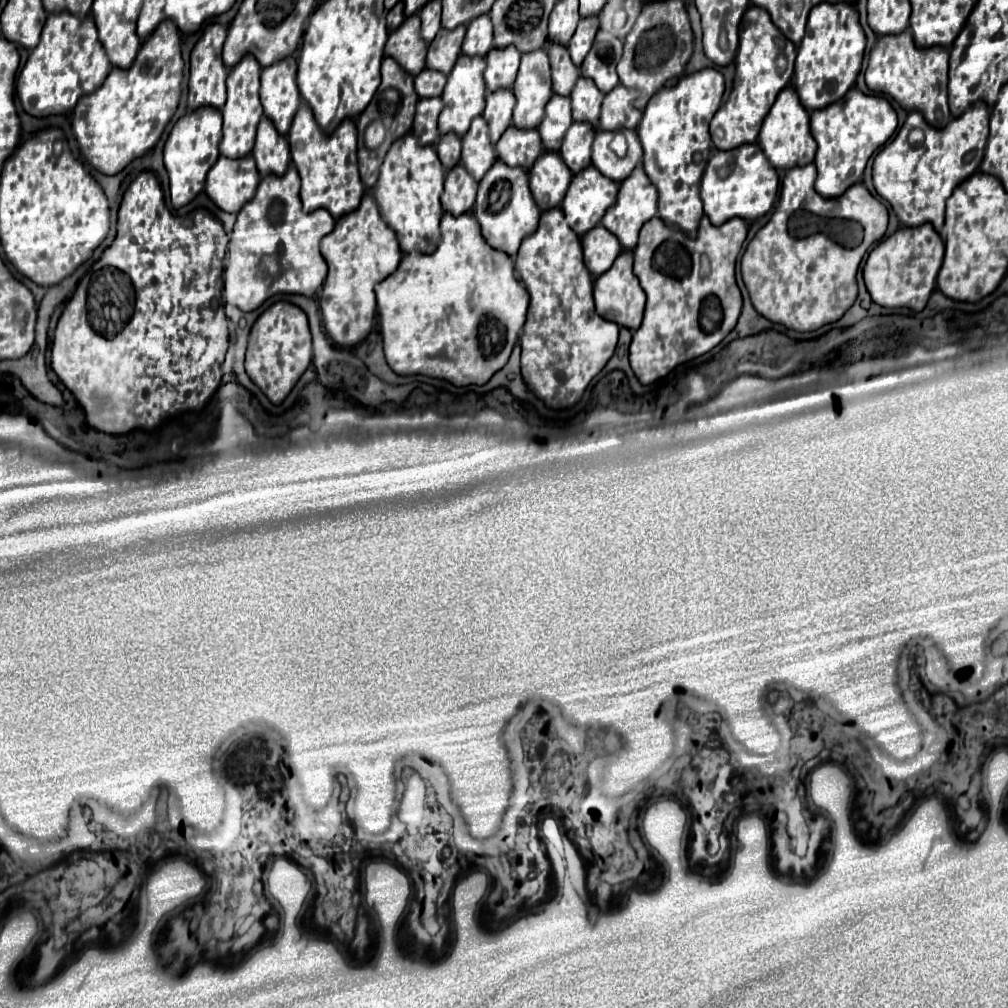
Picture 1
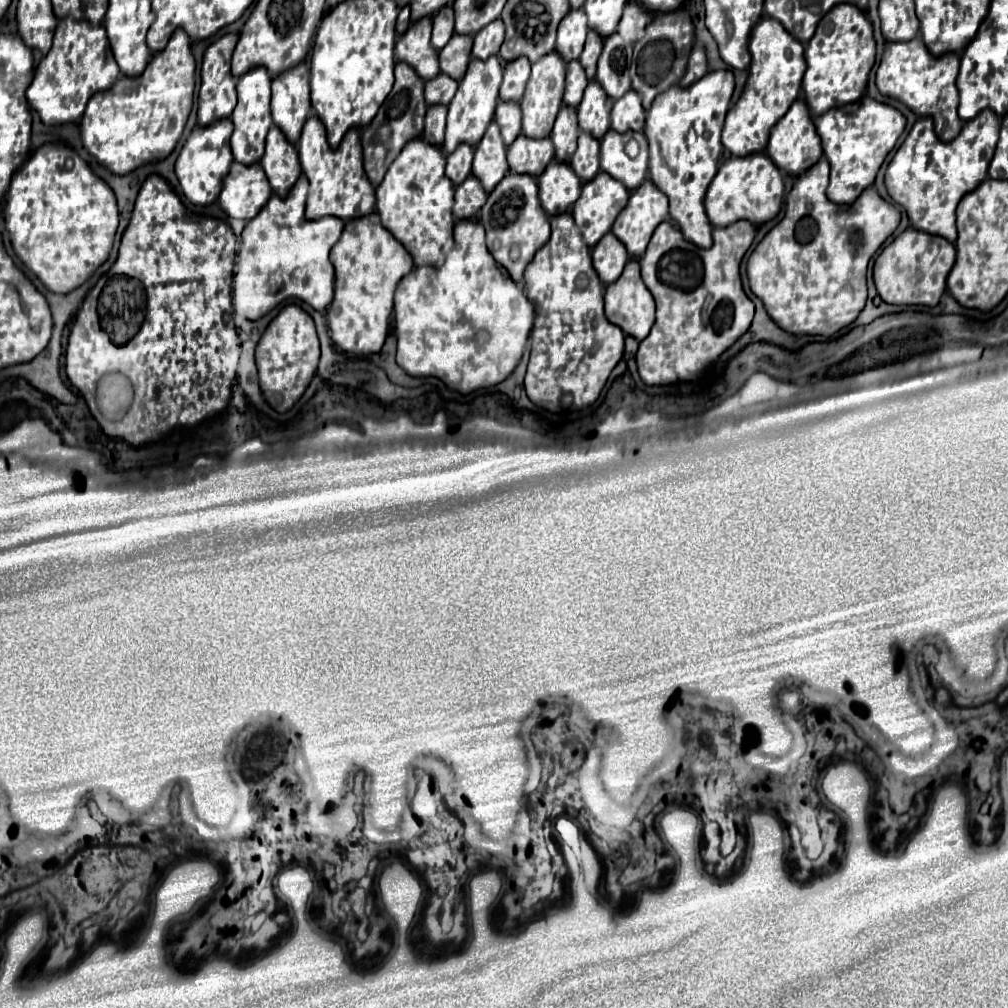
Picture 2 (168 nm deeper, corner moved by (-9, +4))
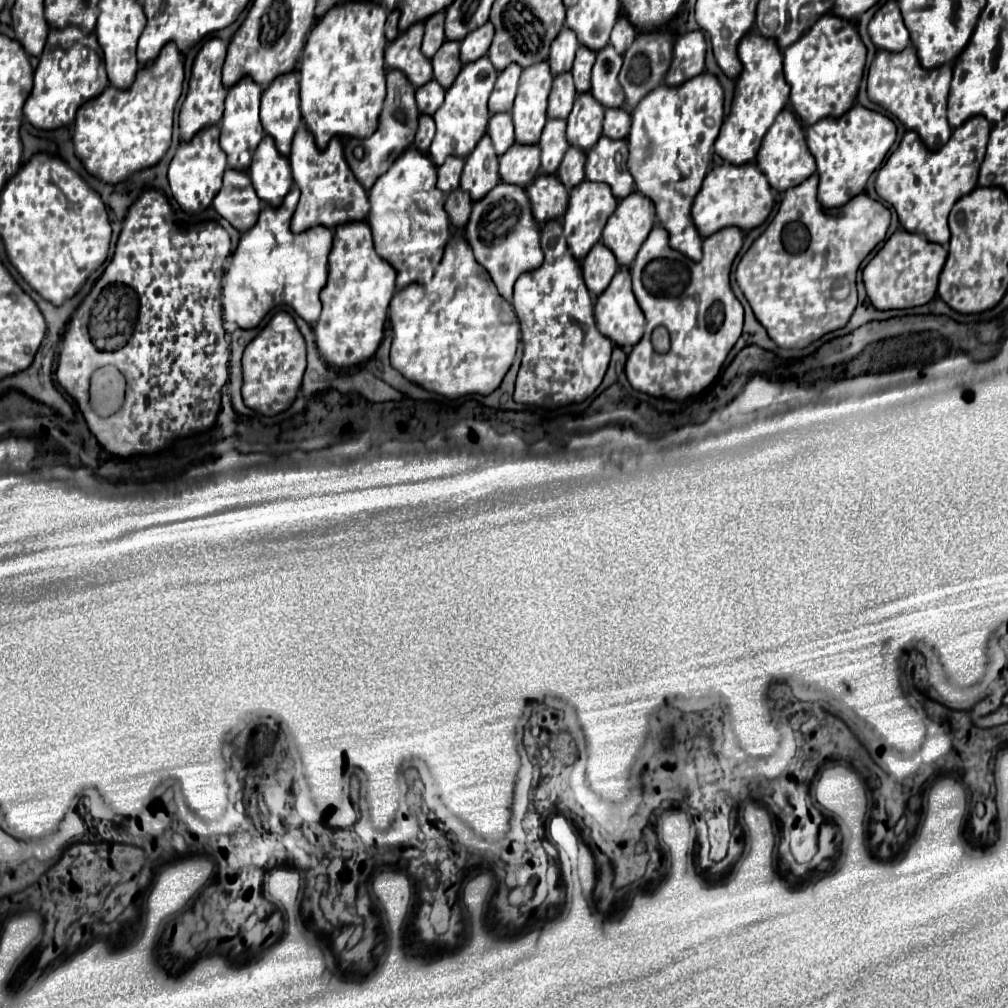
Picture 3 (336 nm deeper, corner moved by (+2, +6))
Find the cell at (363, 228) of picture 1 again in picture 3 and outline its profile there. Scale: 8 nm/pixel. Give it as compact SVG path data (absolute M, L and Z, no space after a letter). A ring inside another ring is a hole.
M348 222L336 228L328 282L320 292L322 316L314 324L318 352L328 364L352 368L374 356L384 336L388 304L396 290L394 280L396 270L376 254L366 222Z

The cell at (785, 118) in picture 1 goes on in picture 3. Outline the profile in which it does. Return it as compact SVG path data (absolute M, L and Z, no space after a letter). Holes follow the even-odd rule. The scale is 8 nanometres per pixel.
M782 110L778 114L776 122L766 132L766 136L762 140L762 146L758 150L758 156L756 156L756 166L764 172L770 186L778 192L784 192L784 190L804 182L808 176L812 176L816 172L816 162L814 162L814 156L810 154L810 150L806 146L802 126L790 110Z

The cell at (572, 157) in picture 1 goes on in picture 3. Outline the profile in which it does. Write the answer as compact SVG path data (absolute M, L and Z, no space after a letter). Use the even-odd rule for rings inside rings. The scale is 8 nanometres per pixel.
M570 146L558 168L558 180L568 190L572 190L576 184L580 184L584 180L584 162L586 162L586 154L580 148Z

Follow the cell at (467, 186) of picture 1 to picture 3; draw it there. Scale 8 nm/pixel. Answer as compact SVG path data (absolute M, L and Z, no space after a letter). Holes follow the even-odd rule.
M456 190L456 192L448 194L448 198L446 198L446 212L448 212L448 218L450 218L452 226L464 228L466 222L468 222L470 210L472 210L472 200L470 200L468 192Z

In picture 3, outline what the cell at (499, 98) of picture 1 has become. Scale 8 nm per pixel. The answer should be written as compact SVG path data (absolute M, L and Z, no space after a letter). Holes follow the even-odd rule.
M494 114L488 124L488 136L496 148L496 154L502 156L514 144L514 126L510 114Z

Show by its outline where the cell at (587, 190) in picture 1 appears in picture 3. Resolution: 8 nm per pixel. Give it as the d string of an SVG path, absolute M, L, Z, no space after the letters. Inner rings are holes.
M584 180L570 192L568 210L564 216L564 234L566 234L568 248L576 260L582 260L590 252L590 248L600 240L606 220L616 210L616 206L618 206L618 200L612 196L612 190L608 188L608 184Z

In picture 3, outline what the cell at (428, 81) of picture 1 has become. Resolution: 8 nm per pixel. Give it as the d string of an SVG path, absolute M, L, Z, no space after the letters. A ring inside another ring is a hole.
M430 80L428 84L424 84L416 90L416 102L418 102L418 108L422 114L432 116L444 102L444 88L436 80Z

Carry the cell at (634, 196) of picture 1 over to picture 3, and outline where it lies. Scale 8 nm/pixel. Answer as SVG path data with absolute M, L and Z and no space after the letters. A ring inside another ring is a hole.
M640 192L620 200L616 212L608 218L602 242L616 256L622 268L630 268L642 242L654 226L654 204Z

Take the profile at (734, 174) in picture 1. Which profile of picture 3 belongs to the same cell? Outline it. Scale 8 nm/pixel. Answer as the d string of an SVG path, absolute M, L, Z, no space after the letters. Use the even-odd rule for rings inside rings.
M752 162L734 166L722 164L712 168L702 184L702 190L692 204L692 222L702 238L712 236L720 228L736 226L740 230L752 230L760 226L774 208L774 195L766 176Z

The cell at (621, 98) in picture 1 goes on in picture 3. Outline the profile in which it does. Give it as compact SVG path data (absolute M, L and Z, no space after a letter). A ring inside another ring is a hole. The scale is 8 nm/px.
M608 108L604 118L604 136L624 140L630 130L630 114L624 108Z

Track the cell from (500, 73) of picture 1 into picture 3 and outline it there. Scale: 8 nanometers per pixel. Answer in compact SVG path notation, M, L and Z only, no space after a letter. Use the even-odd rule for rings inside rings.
M510 64L506 70L502 70L498 74L496 86L490 94L488 100L488 108L490 114L500 114L500 112L510 112L514 98L516 98L516 90L518 90L518 78L520 78L522 68L518 64Z

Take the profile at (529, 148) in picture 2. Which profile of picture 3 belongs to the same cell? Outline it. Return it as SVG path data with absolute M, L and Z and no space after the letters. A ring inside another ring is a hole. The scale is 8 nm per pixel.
M512 144L506 154L500 156L502 182L526 188L540 172L540 148L536 144L522 146Z

